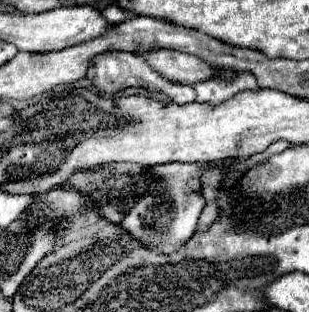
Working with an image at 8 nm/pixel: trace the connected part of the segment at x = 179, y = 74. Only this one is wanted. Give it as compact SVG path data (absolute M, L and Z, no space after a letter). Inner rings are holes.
M143 49L143 51L135 51L135 55L143 57L143 61L151 65L151 69L163 73L163 77L167 77L169 81L181 85L203 81L211 77L211 73L215 73L215 65L209 65L199 57L177 53L171 49Z

